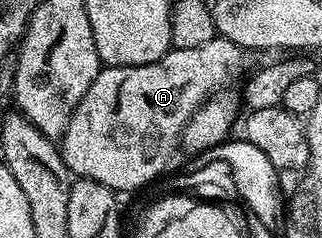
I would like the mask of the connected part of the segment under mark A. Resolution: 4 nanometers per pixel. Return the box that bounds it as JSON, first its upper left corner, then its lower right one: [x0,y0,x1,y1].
[59,37,254,193]

